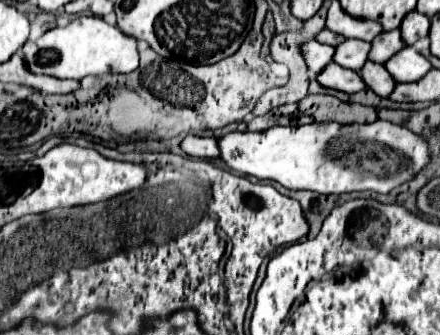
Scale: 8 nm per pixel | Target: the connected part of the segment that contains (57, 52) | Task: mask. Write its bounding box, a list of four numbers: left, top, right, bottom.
[23,16,139,80]

